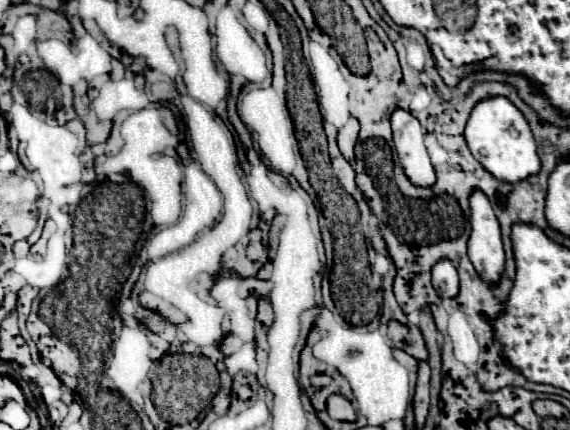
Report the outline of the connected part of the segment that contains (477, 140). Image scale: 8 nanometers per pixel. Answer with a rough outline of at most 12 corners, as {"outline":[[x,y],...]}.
{"outline":[[505,97],[475,105],[471,155],[503,183],[541,171],[537,143]]}

